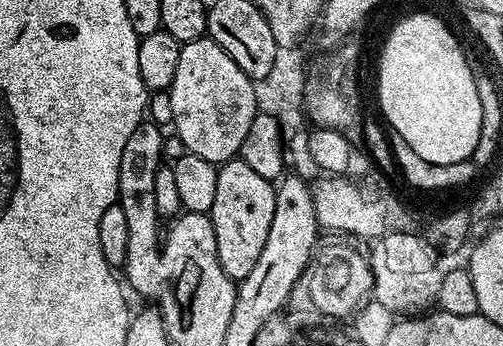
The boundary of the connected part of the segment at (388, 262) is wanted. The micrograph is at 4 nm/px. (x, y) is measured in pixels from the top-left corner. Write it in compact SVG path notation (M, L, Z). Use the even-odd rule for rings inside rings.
M407 230L394 231L381 236L373 244L374 249L370 251L369 256L373 277L373 298L375 302L384 305L398 317L414 317L427 312L431 308L429 306L436 303L438 292L442 287L442 280L445 273L448 272L447 260L437 253L431 242L410 232Z

